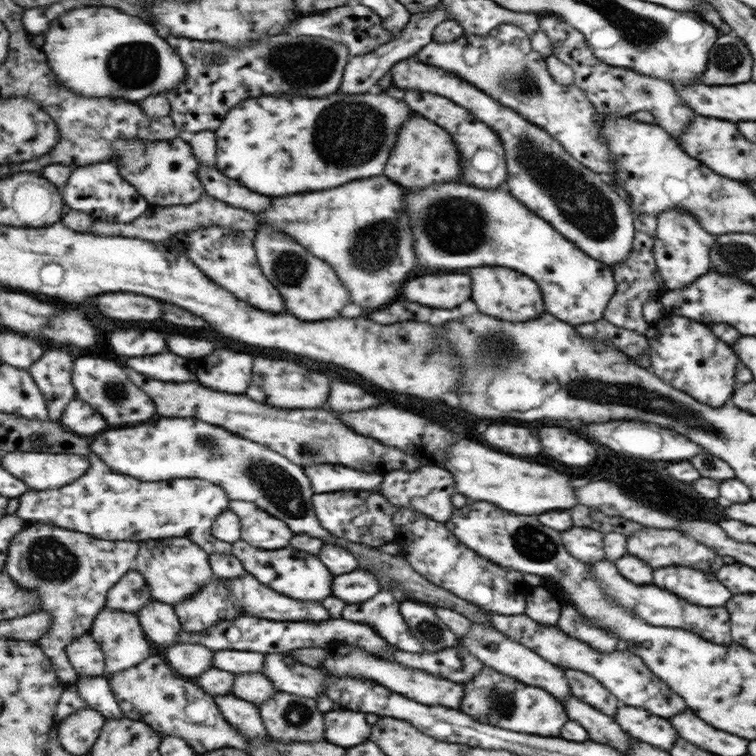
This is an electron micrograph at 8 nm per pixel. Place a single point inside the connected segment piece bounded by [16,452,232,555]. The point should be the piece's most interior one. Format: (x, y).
(113, 506)

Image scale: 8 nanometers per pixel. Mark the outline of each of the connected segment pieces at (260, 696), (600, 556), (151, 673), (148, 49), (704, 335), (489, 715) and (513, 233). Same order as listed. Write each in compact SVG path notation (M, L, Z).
M264 673L236 674L234 680L234 694L244 696L244 700L252 700L252 704L259 706L268 698L272 698L278 690L268 680Z
M570 528L562 534L564 544L572 548L572 556L580 556L581 561L588 560L589 564L604 560L604 534L590 528Z
M155 655L143 664L111 674L108 678L128 718L144 721L166 736L182 736L198 752L212 752L228 746L240 750L248 748L246 740L224 718L216 698L193 679L183 676L162 656Z
M92 6L72 10L54 22L43 46L52 56L52 69L66 87L82 96L120 97L142 104L152 95L168 94L188 79L183 56L144 18L128 16L118 8Z
M670 313L650 324L645 336L650 346L652 370L657 377L704 404L719 407L730 403L739 385L736 376L740 362L732 346L720 339L708 325Z
M492 670L480 672L474 676L474 682L468 684L468 700L464 700L464 708L460 708L464 714L470 714L474 720L492 724L506 730L516 730L524 734L538 734L538 736L558 736L562 726L570 720L566 716L564 706L542 688L526 686L522 681L515 680L511 676Z
M444 182L434 186L424 186L420 190L408 189L405 196L406 213L412 224L414 245L420 268L476 268L476 266L506 266L532 276L544 284L544 296L548 296L548 312L568 322L572 326L596 322L603 318L612 296L616 292L614 268L603 261L588 256L571 240L545 221L523 202L512 195L510 188L504 186L496 189L480 189L472 185L456 182Z

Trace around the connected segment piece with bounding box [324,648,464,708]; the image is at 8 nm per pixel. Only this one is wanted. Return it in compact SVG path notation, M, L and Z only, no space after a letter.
M350 648L346 654L342 656L330 656L326 662L326 670L330 670L330 674L334 676L350 676L350 678L368 678L374 680L382 686L386 686L392 692L398 692L402 696L408 696L410 700L416 700L420 704L428 704L428 706L446 706L446 708L460 708L460 702L464 698L464 688L456 682L420 672L420 670L412 670L412 668L402 668L400 664L392 664L392 662L384 662L384 660L376 660L370 654L364 654L360 650Z

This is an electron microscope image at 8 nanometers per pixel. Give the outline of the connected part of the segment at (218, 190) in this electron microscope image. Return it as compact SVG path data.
M202 165L199 173L206 185L206 192L223 202L228 202L229 206L244 208L257 215L258 212L268 210L268 206L272 204L272 198L240 186L237 180L228 178L218 167Z

